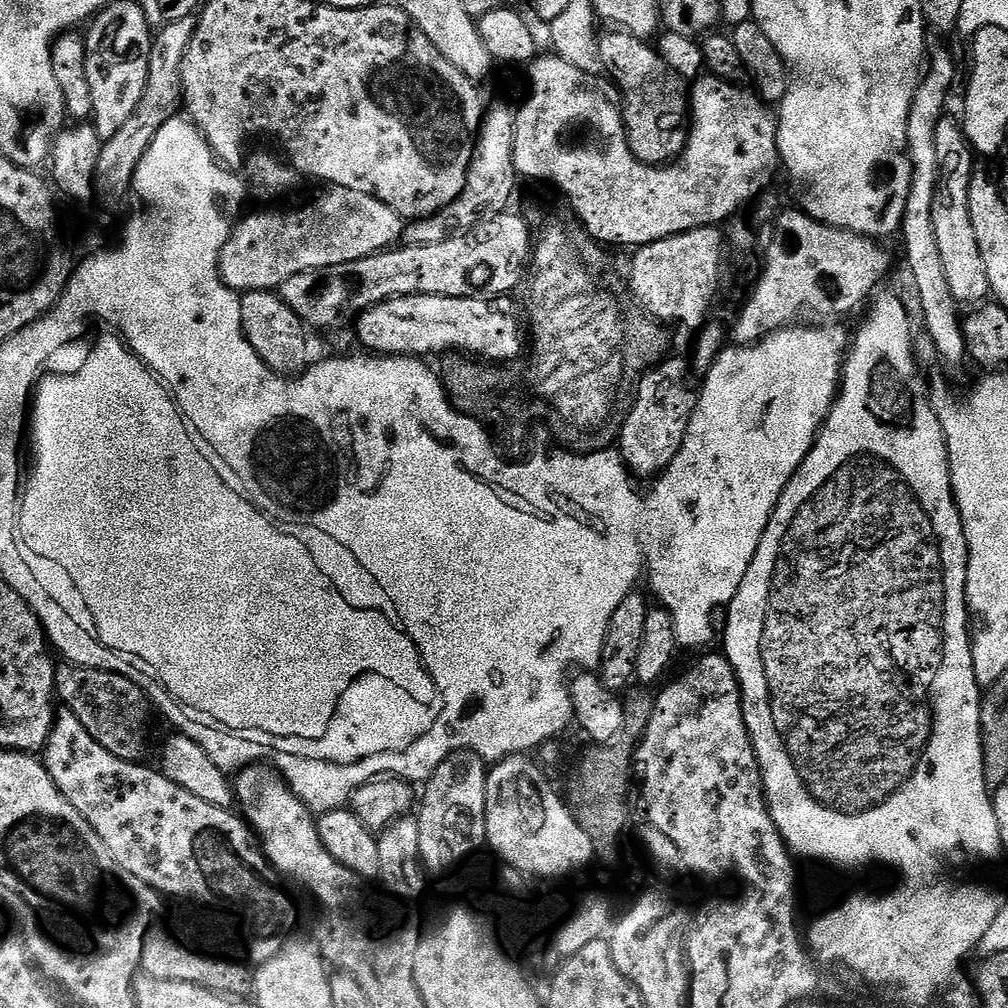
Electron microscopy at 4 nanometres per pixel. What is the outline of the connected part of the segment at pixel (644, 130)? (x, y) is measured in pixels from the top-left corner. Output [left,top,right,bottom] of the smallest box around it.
[598,30,690,166]

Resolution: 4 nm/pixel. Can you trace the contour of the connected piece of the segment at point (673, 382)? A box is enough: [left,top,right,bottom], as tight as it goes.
[618,359,698,478]

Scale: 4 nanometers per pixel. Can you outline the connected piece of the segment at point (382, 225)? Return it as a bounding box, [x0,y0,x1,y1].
[220,186,406,294]

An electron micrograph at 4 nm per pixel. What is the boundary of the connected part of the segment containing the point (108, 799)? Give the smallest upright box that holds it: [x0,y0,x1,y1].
[42,711,269,902]

